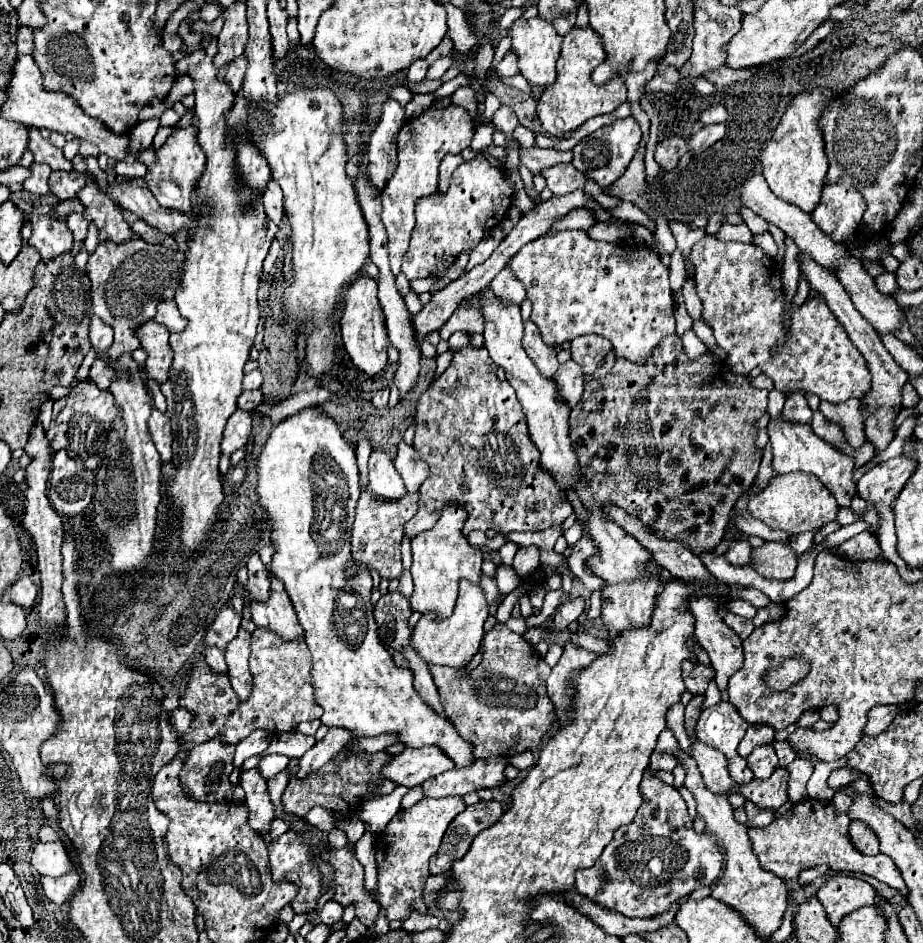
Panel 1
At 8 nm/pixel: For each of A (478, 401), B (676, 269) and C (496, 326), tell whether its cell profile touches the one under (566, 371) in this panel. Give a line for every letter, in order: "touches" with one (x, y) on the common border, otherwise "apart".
A: apart
B: apart
C: touches (560, 395)

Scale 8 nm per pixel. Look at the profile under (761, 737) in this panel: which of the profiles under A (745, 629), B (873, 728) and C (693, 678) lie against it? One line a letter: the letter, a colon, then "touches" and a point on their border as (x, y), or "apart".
A: apart
B: apart
C: apart

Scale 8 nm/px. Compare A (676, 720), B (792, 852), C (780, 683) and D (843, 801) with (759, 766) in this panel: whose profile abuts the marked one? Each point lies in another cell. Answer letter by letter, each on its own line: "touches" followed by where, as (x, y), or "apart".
A: apart
B: apart
C: apart
D: apart

